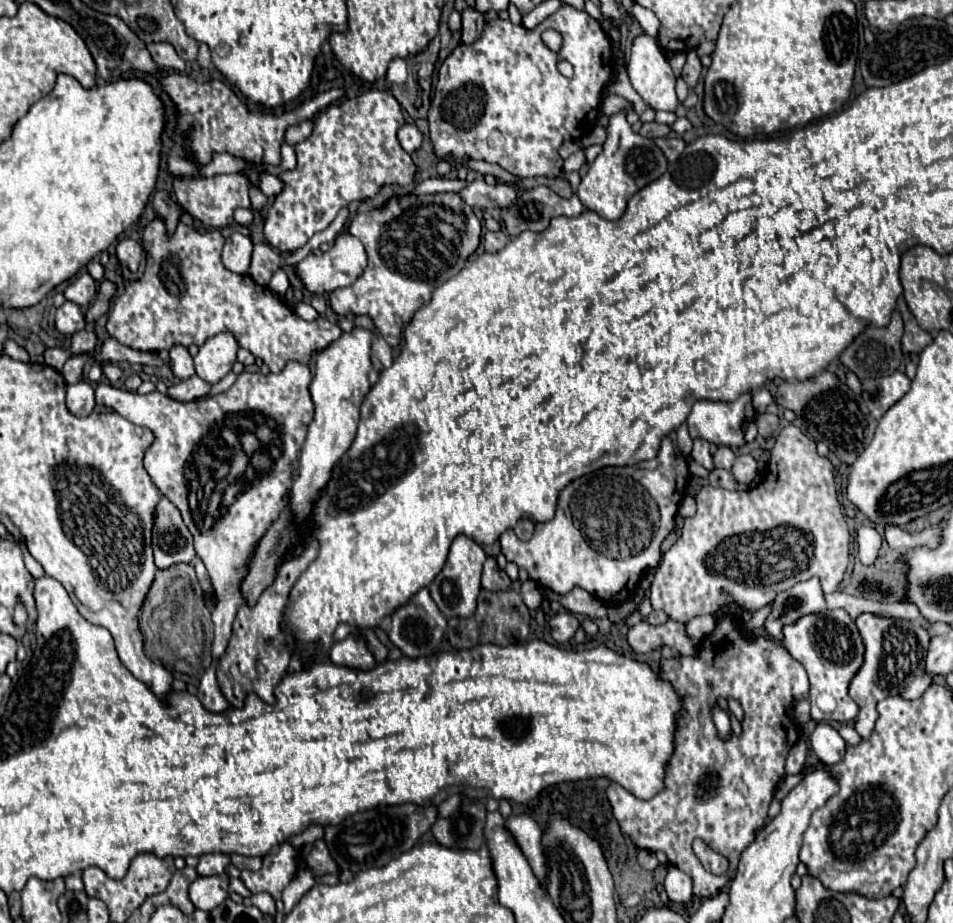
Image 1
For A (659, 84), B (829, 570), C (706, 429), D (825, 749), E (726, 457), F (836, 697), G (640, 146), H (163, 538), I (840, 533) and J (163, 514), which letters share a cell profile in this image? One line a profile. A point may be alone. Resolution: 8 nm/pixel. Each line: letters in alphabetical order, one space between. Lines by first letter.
A
B I
C
D
E
F
G
H J

